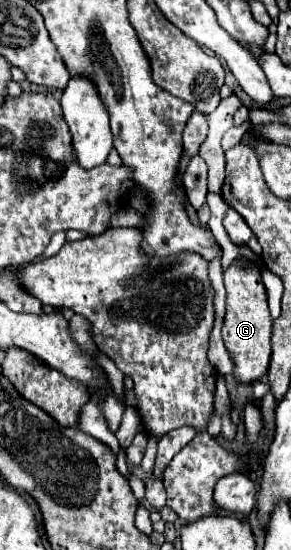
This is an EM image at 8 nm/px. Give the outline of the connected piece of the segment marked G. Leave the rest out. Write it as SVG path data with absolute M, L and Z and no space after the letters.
M237 257L225 269L225 289L227 289L227 315L223 323L223 341L235 361L235 377L243 383L253 383L263 377L269 367L271 357L271 315L267 307L267 293L261 281L261 271L247 259Z

